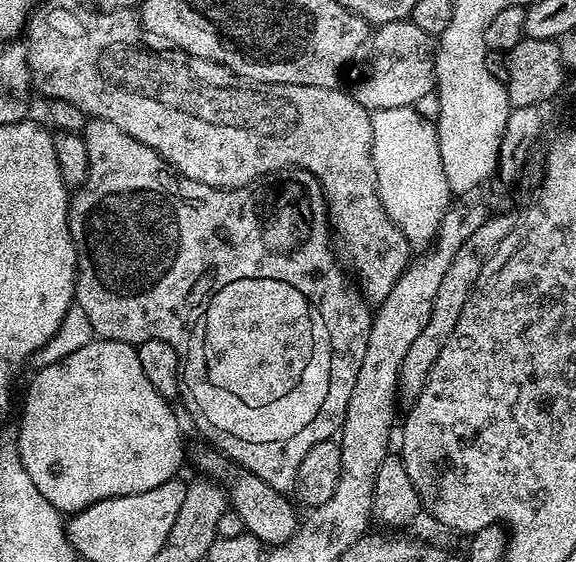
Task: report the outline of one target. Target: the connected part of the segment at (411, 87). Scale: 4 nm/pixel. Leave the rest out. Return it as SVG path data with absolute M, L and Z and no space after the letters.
M412 19L380 25L372 33L368 56L369 69L358 82L357 89L352 89L351 92L354 99L367 109L411 108L416 106L419 98L423 98L423 94L431 94L437 87L434 37L419 30L419 26L415 26Z

